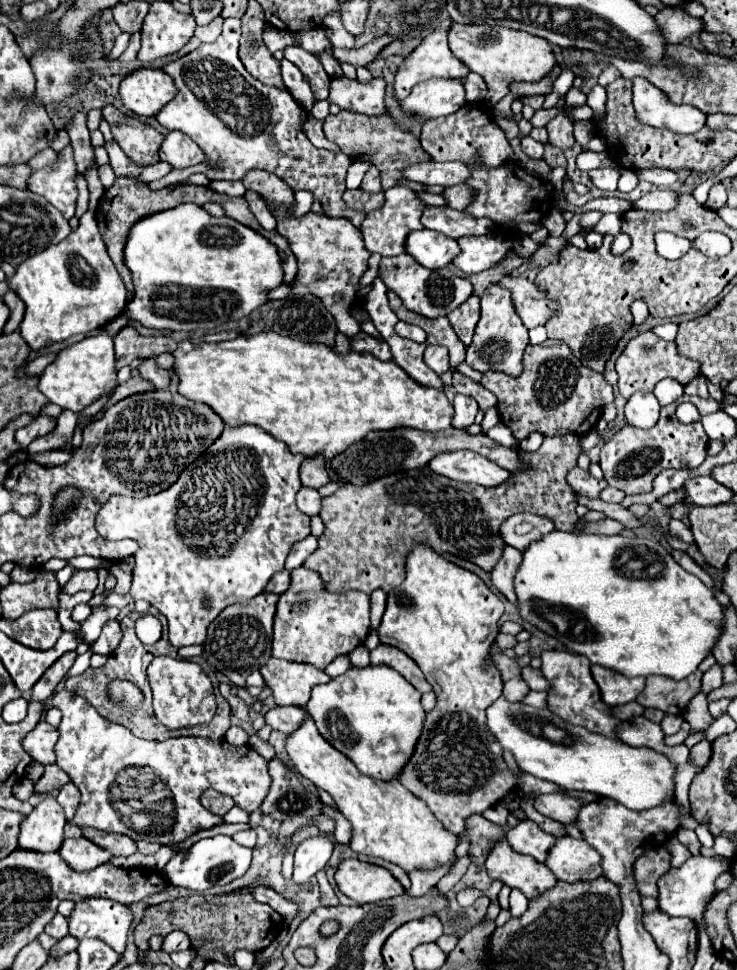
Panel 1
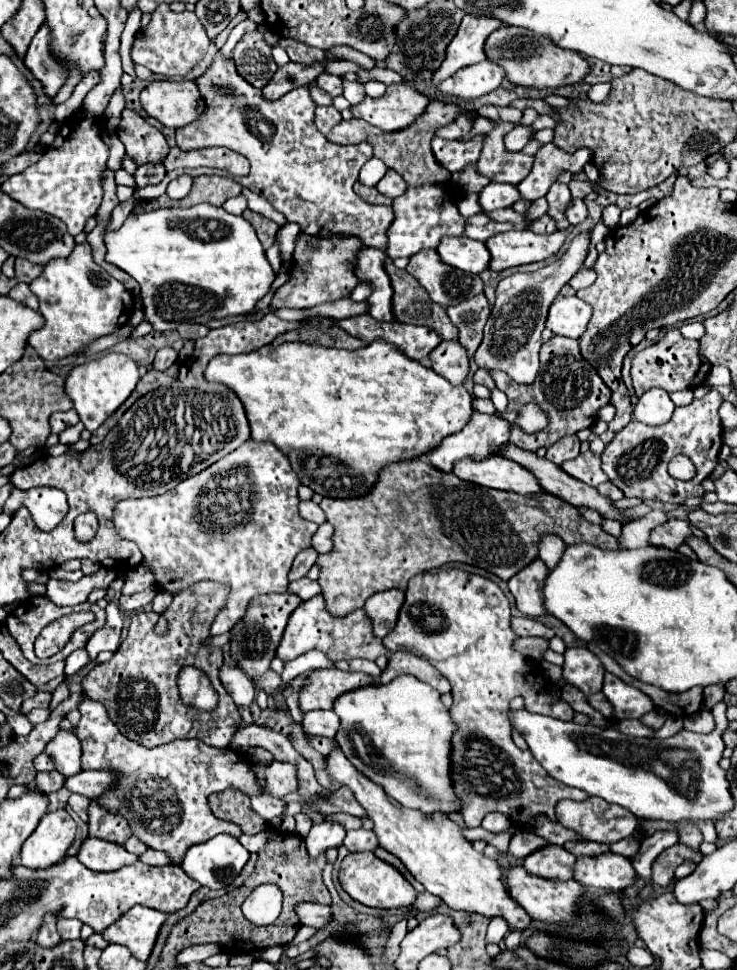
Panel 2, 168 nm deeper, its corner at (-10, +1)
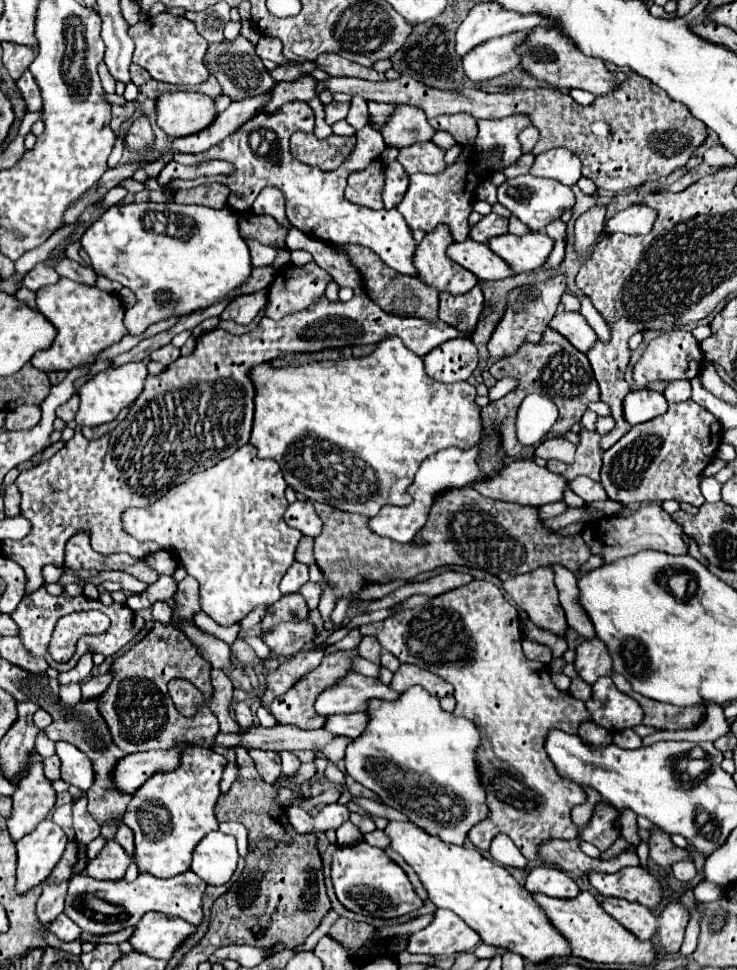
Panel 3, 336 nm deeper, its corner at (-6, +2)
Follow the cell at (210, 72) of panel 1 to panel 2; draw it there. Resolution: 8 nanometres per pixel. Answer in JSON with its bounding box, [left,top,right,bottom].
[176,19,394,251]

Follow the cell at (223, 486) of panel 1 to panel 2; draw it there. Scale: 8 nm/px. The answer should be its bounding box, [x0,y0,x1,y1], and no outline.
[114,439,318,635]

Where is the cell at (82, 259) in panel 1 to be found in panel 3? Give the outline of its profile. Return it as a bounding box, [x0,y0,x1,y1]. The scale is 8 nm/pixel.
[30,278,128,370]

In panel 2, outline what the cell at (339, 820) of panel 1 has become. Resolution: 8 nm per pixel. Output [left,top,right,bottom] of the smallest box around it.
[342,829,378,851]

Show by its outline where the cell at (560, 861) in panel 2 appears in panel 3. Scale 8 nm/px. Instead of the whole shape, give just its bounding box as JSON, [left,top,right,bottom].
[524,866,580,898]

